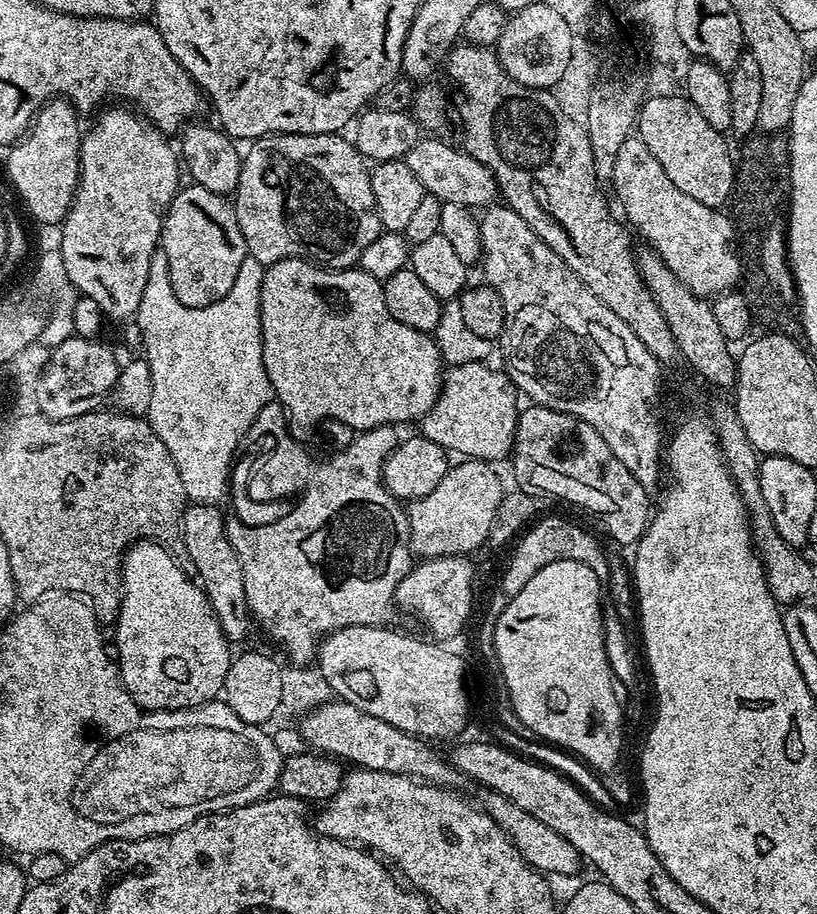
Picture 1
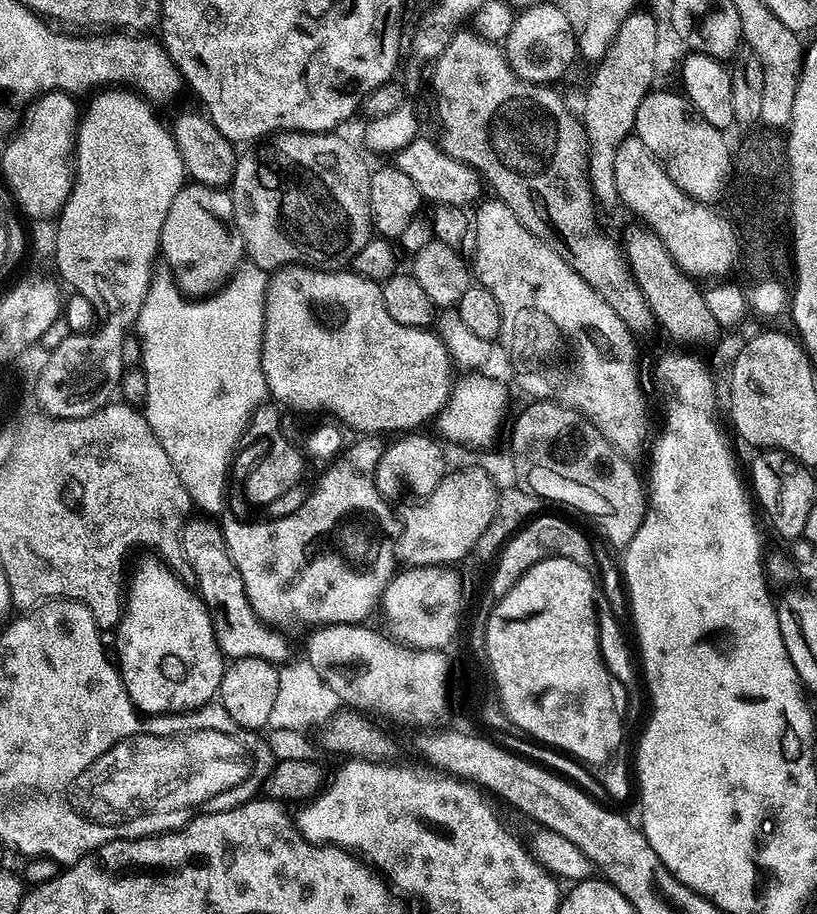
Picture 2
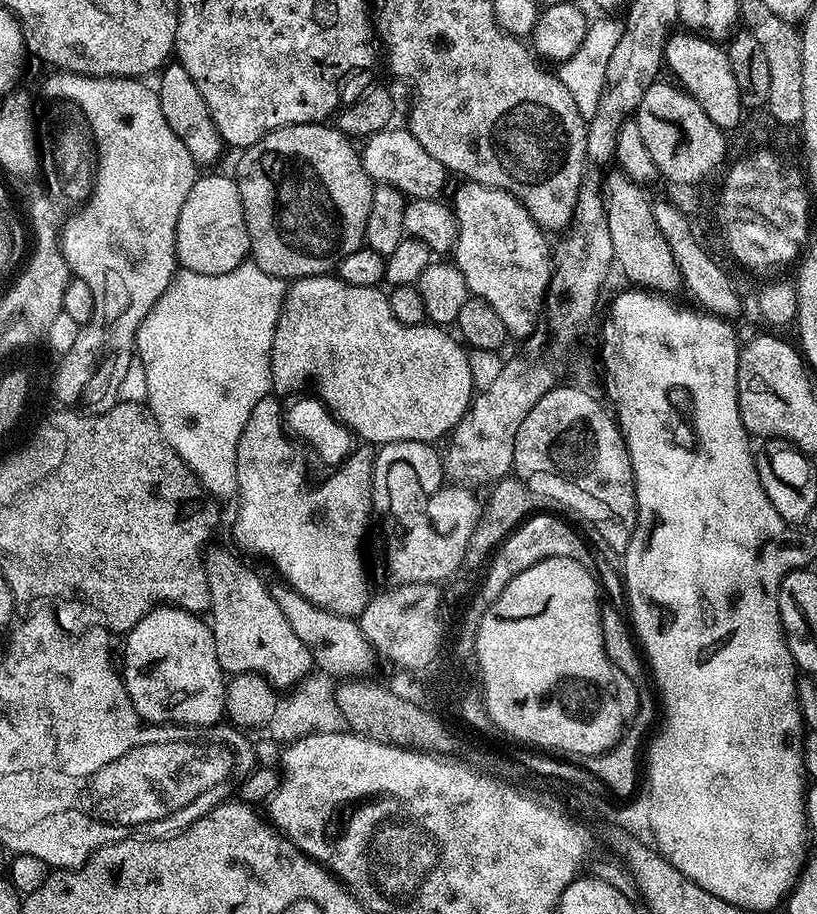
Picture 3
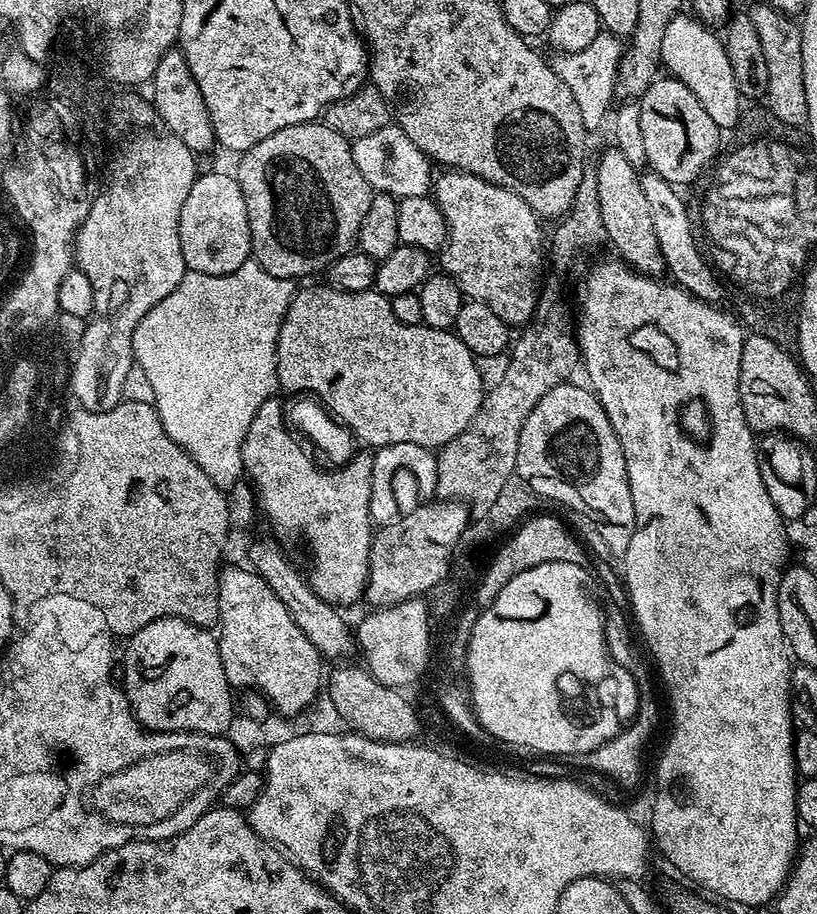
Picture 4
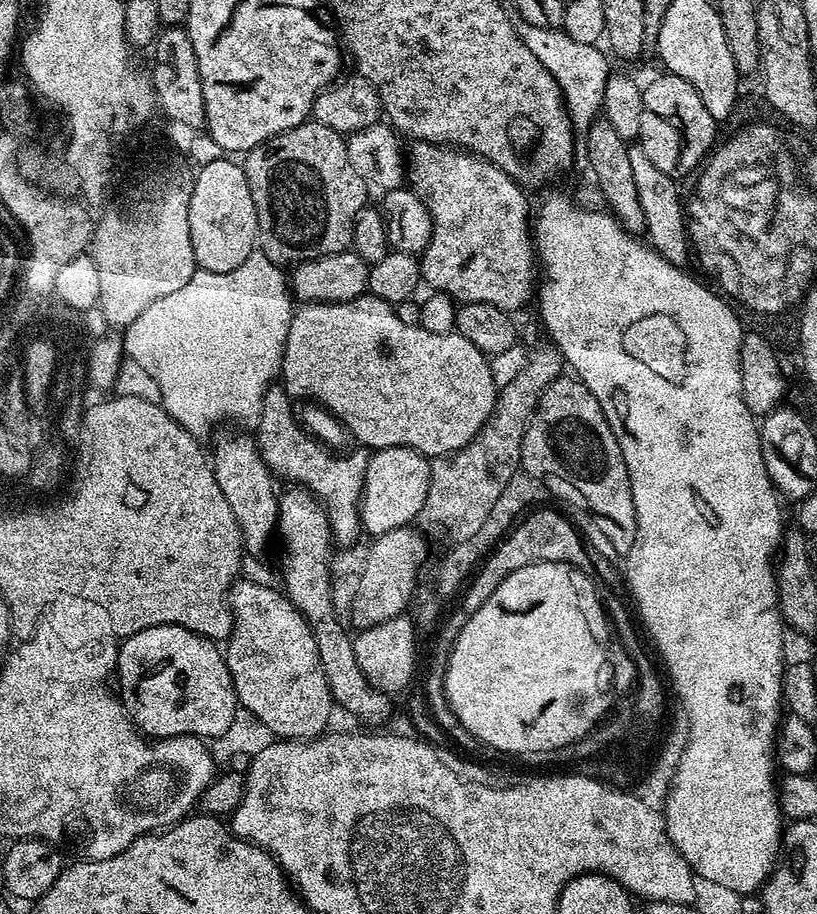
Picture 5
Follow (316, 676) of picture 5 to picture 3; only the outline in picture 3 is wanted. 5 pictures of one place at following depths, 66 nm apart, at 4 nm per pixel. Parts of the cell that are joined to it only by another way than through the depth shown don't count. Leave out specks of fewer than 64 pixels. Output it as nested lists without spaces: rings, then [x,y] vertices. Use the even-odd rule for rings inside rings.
[[[224,548],[207,549],[204,556],[206,582],[210,582],[210,627],[214,634],[214,650],[218,654],[218,666],[225,674],[255,672],[272,684],[276,690],[288,690],[313,671],[312,655],[307,646],[294,634],[294,626],[284,620],[278,602],[274,602],[269,585],[260,581],[252,568],[247,568],[238,557]]]

